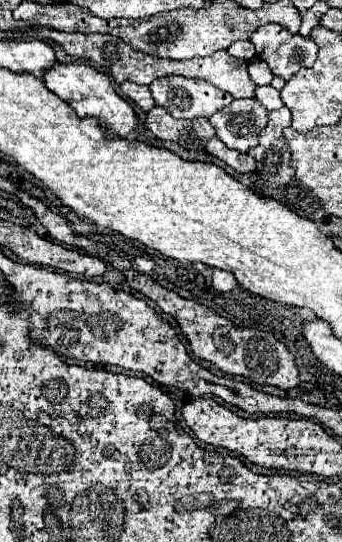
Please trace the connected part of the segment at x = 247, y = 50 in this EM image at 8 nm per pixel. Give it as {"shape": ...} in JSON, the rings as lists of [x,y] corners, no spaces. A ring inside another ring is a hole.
{"shape":[[[247,40],[247,42],[235,42],[233,46],[227,48],[227,52],[229,52],[231,56],[235,56],[235,58],[245,60],[245,62],[249,62],[249,60],[255,58],[255,50],[253,50],[253,44],[251,44],[249,40]]]}

